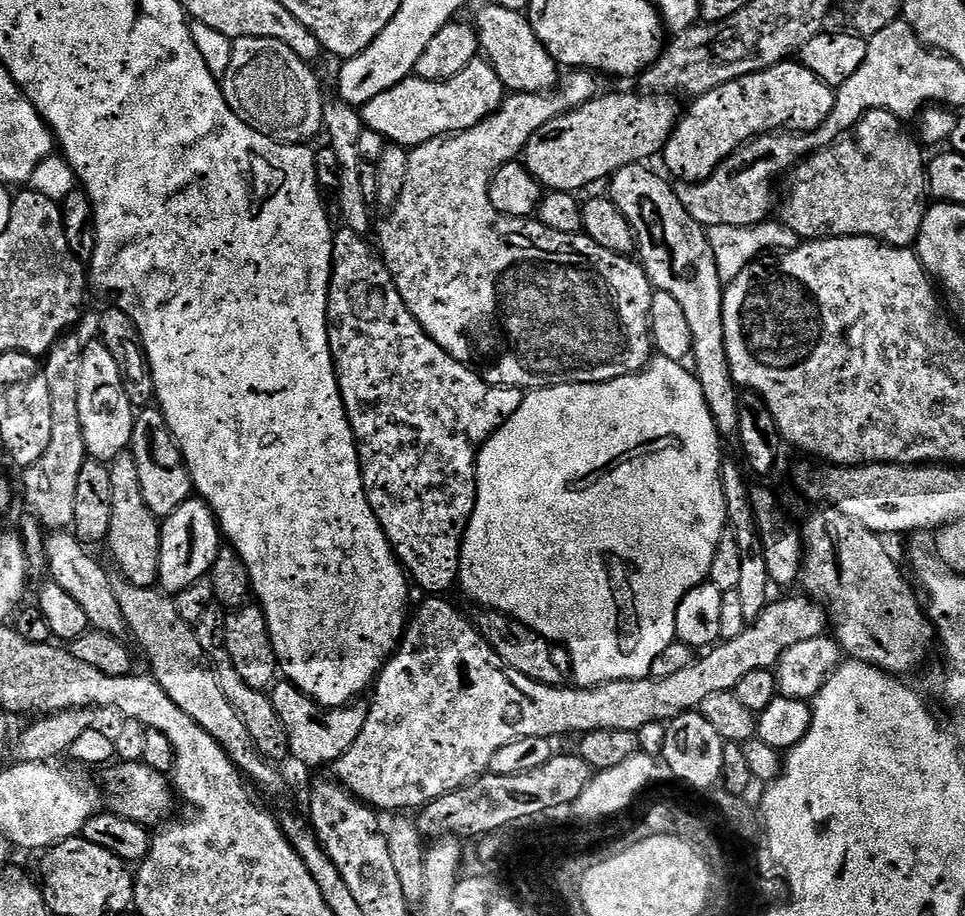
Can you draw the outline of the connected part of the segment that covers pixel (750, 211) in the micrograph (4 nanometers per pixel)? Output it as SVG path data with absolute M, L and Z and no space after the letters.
M759 164L734 180L718 180L715 176L697 182L682 182L675 187L676 199L693 221L703 226L728 225L731 228L747 228L765 223L764 212L772 208L772 182L777 174L768 165Z

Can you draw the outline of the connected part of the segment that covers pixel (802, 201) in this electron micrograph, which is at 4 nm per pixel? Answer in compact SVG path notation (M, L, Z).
M882 108L871 109L856 121L847 138L841 138L831 147L817 151L797 163L794 168L796 185L784 204L785 226L790 231L797 232L800 238L820 238L825 234L874 236L877 240L894 244L898 248L909 247L920 229L920 192L922 196L926 184L926 164L923 159L920 161L917 141L912 141L900 124L903 124L901 117L895 116L893 112L886 112Z

